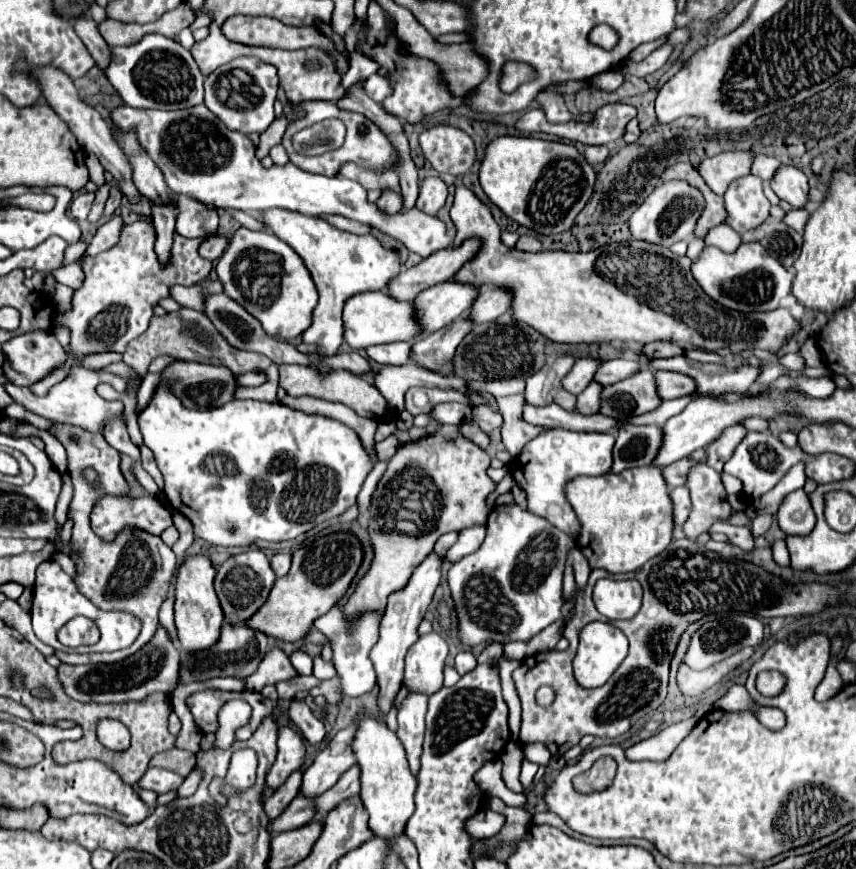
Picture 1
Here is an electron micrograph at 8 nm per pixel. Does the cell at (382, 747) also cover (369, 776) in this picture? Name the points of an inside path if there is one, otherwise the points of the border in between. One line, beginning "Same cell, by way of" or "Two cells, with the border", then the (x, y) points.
Same cell, by way of (373, 762)

